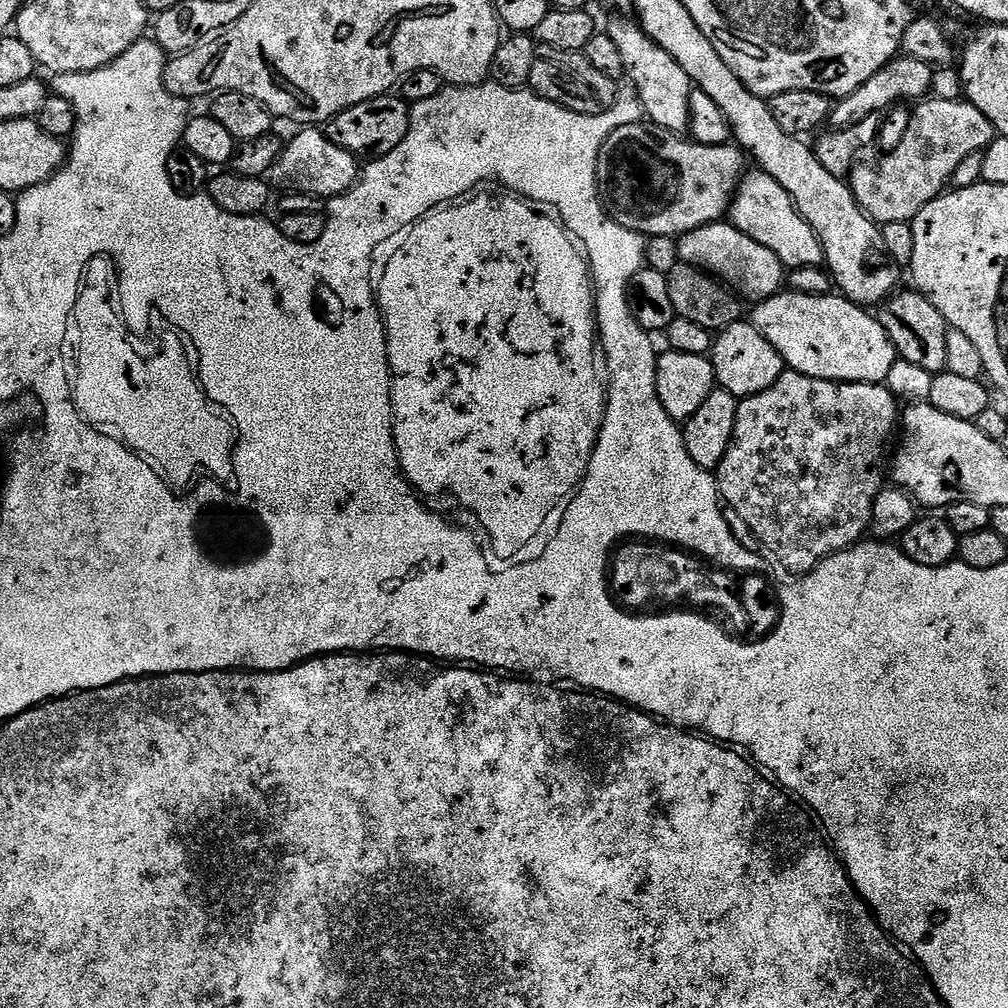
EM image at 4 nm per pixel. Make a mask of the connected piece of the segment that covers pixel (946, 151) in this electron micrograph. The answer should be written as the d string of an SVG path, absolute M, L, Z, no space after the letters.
M928 98L913 108L916 109L908 120L908 129L900 136L900 145L877 168L860 162L850 173L850 187L858 206L881 226L914 219L949 187L948 179L967 162L968 156L983 153L998 136L986 114L963 98Z

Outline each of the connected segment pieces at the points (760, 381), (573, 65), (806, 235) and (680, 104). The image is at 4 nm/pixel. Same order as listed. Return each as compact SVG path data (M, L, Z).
M750 322L731 324L715 337L710 353L712 369L716 375L717 385L725 388L737 398L762 394L762 390L770 390L774 382L785 372L786 365L783 358L762 338L759 330Z
M543 46L537 47L534 67L530 69L528 88L537 96L546 98L566 110L574 110L583 116L602 114L616 105L617 81L606 78L585 58L583 52L567 52Z
M759 170L745 171L736 186L736 194L732 198L730 223L742 234L754 238L754 242L762 242L766 250L774 250L774 254L785 269L802 266L821 267L824 264L824 251L814 230L802 218L802 214L794 206L790 194L770 178L770 174Z
M616 14L606 25L608 36L618 46L622 66L627 83L634 89L640 100L640 107L647 123L657 124L662 130L684 134L688 132L690 122L690 94L694 85L690 74L670 58L666 50L662 50L644 33L644 27L631 15Z

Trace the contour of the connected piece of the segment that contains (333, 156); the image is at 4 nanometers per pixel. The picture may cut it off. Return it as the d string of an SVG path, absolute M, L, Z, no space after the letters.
M304 126L291 141L285 143L278 162L270 173L271 179L276 179L275 187L288 194L303 194L331 198L341 196L356 185L360 179L362 164L353 152L342 150L342 146L334 146L330 138L319 127Z

